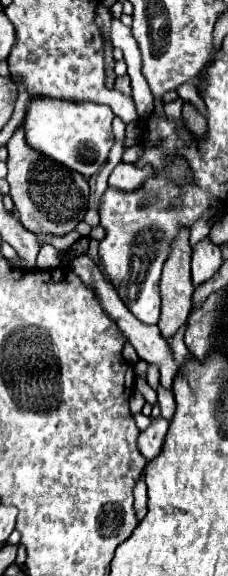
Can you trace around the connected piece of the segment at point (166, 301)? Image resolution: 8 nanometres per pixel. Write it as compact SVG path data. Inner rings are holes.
M182 229L172 245L172 255L164 263L160 279L162 315L158 321L160 335L170 339L186 323L192 309L192 279L190 279L190 255L192 247L188 243L188 229Z

